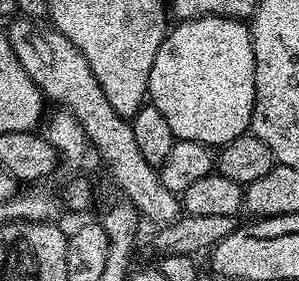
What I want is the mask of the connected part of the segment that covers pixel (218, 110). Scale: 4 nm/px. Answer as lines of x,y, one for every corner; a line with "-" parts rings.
195,17
192,21
179,21
178,24
164,37
161,47
157,51
157,59
153,59
153,71
149,71
149,83
147,84
147,97
150,104
165,115
165,123
169,123
169,131
180,141
199,141
202,145
222,147
228,145
233,139
237,139
251,128
251,116
255,106
255,56
251,46
250,28
242,20
233,17

